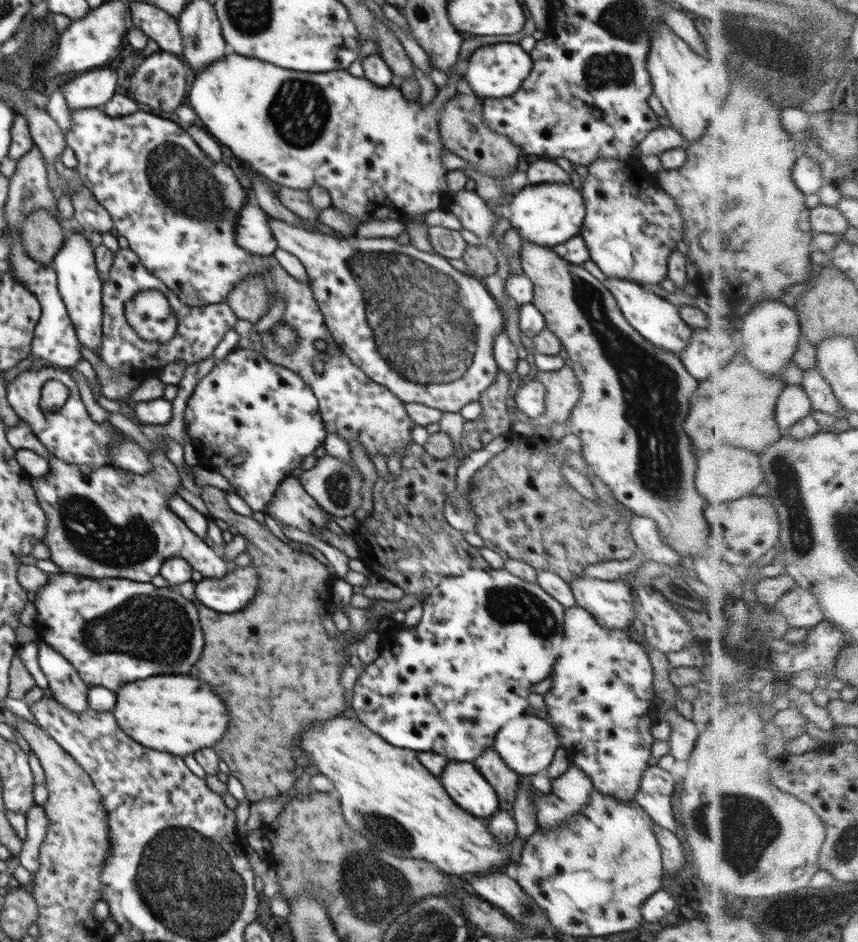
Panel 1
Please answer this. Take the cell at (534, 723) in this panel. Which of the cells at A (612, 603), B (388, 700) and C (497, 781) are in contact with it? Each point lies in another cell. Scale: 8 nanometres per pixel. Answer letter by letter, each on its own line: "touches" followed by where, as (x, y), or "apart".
A: apart
B: touches (503, 725)
C: touches (504, 761)

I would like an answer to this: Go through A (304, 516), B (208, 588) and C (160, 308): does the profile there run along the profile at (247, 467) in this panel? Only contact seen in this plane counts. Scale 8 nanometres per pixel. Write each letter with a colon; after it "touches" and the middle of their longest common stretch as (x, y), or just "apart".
A: touches (276, 488)
B: apart
C: apart

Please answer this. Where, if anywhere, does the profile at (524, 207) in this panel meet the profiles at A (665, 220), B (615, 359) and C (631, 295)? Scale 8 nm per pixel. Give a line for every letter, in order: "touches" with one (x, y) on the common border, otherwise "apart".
A: touches (584, 211)
B: touches (536, 243)
C: apart

